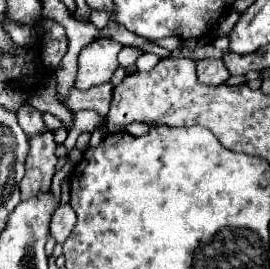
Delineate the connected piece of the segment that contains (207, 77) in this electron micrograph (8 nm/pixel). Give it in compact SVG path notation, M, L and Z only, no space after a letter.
M204 58L198 62L198 80L202 84L222 84L228 78L230 78L230 72L222 60Z

